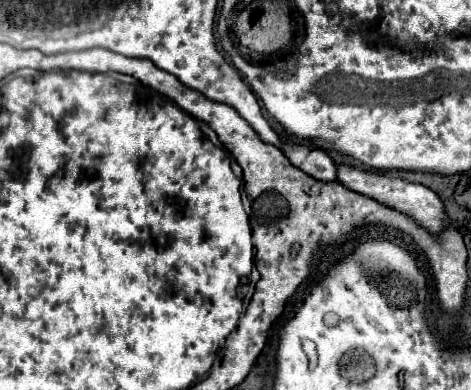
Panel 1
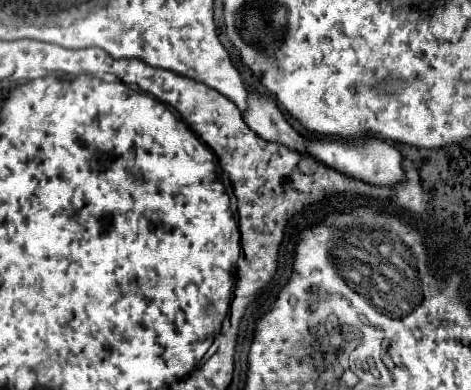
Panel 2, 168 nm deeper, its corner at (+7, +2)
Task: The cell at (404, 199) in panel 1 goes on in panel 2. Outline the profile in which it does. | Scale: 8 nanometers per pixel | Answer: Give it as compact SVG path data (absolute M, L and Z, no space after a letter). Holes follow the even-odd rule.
M365 138L365 142L361 144L347 144L347 142L307 142L309 146L309 154L313 158L317 158L319 162L323 162L329 168L335 168L337 172L361 180L365 184L371 186L397 186L401 182L405 182L405 170L403 170L403 156L397 148L389 146L387 142L381 142L377 138Z

